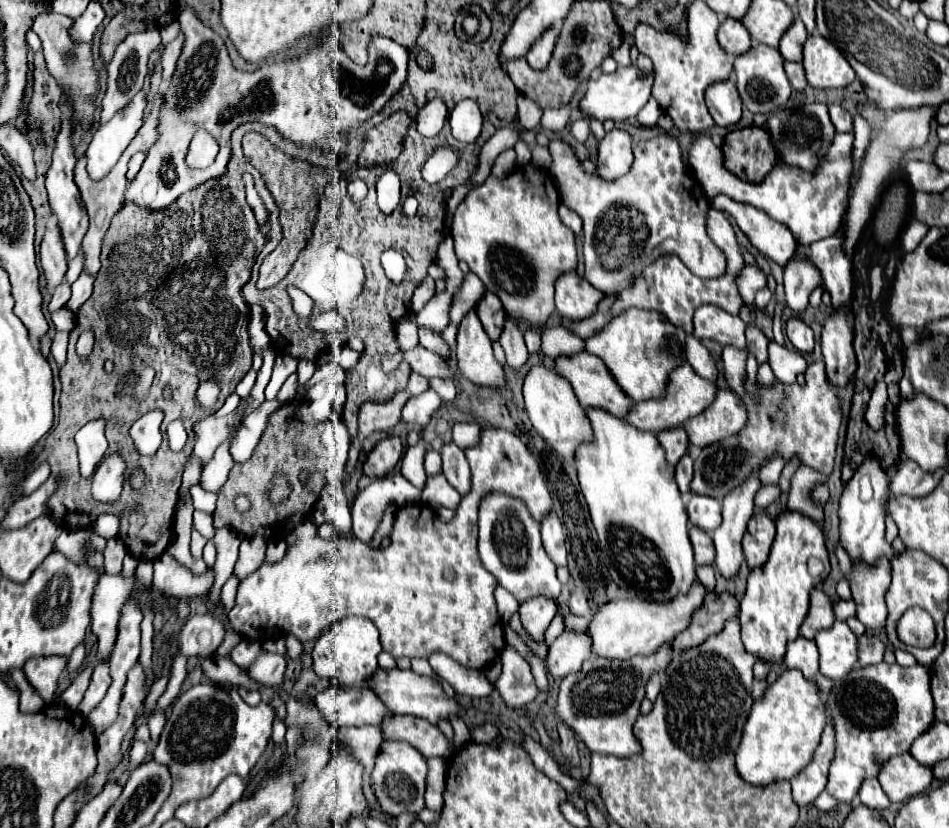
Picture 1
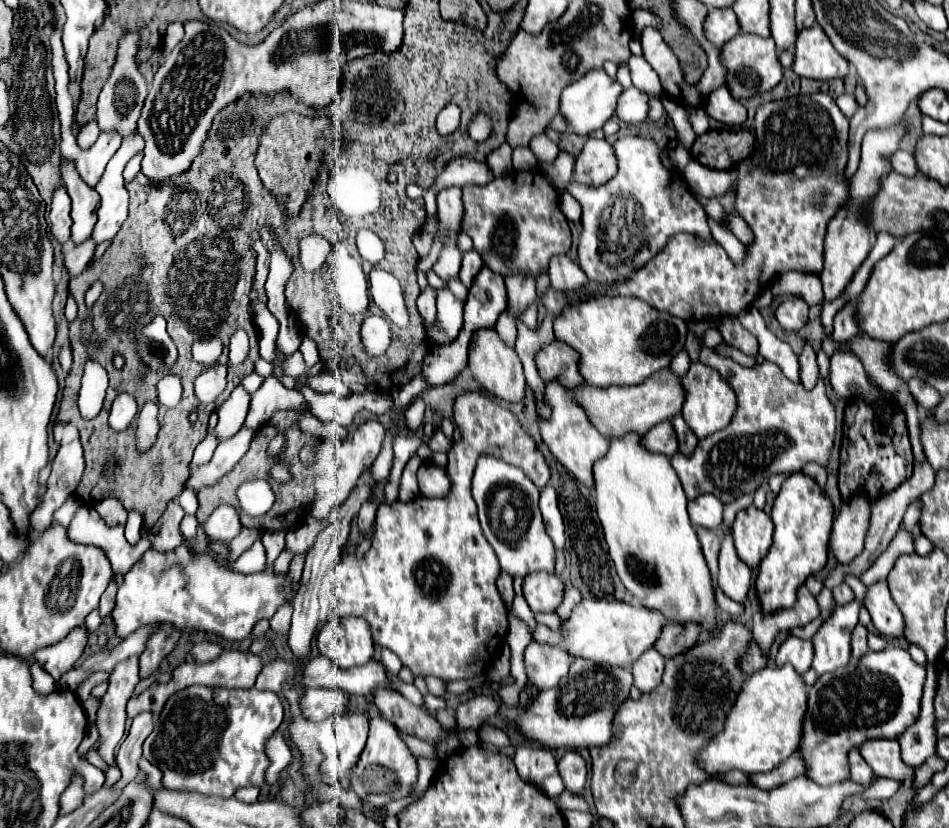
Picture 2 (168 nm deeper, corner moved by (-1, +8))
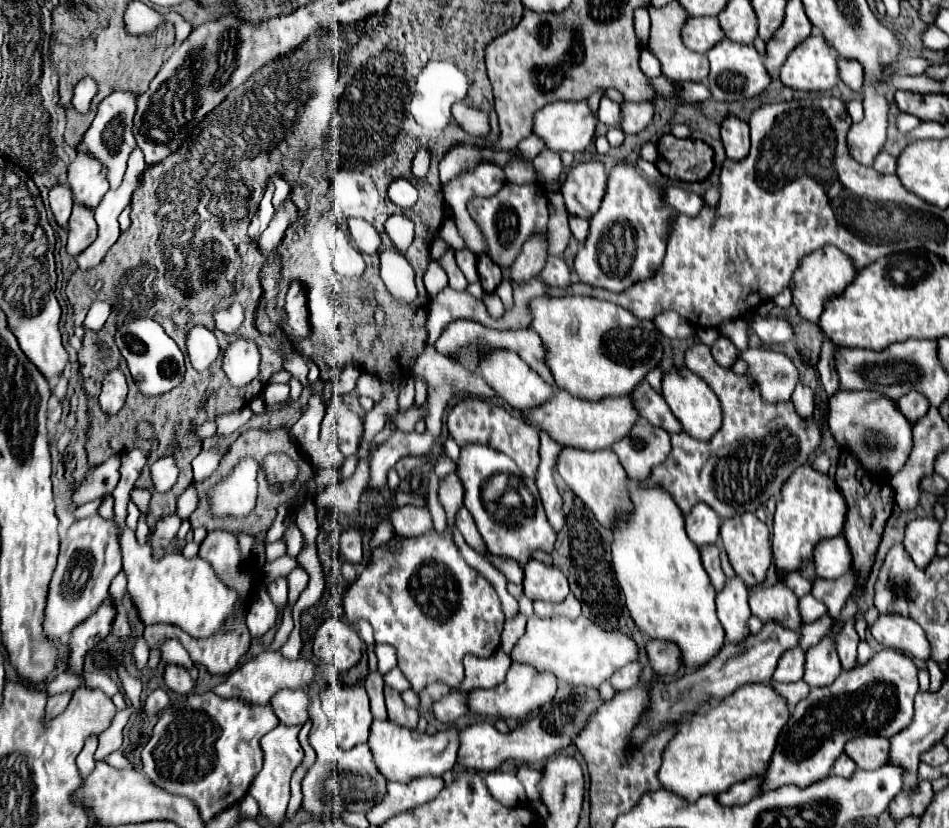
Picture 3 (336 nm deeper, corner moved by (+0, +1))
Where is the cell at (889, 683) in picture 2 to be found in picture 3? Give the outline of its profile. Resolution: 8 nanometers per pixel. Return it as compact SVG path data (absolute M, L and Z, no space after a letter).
M890 648L876 652L864 666L842 672L834 684L810 688L810 694L796 704L778 736L774 756L762 774L760 792L770 792L772 788L788 784L806 788L816 780L824 780L850 738L866 734L892 738L912 722L916 692L916 664L910 656Z

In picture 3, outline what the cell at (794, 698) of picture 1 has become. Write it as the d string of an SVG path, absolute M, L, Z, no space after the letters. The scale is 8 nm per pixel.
M746 684L738 688L734 694L726 696L718 704L712 704L706 710L696 712L690 720L682 720L678 732L672 736L670 744L666 744L662 752L662 766L658 770L658 780L664 790L674 792L682 800L694 802L704 794L718 794L736 782L760 776L766 770L770 756L774 752L776 738L782 726L788 722L788 706L784 698L780 698L770 684Z

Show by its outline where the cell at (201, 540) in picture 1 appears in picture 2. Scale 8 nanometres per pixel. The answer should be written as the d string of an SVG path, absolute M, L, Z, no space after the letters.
M185 515L183 521L181 521L181 531L183 531L183 535L189 537L189 539L197 537L197 531L199 531L199 521L197 521L197 517Z

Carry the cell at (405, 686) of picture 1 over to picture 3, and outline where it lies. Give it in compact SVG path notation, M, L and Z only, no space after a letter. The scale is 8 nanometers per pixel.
M262 652L258 656L254 656L252 660L248 660L242 668L234 670L224 682L220 682L218 686L212 688L214 694L222 696L222 698L232 698L232 696L238 696L240 700L246 700L250 704L268 704L270 698L282 690L282 688L302 688L302 690L308 690L312 686L316 678L316 668L304 660L304 658L298 658L298 660L288 660L284 658L280 652Z

